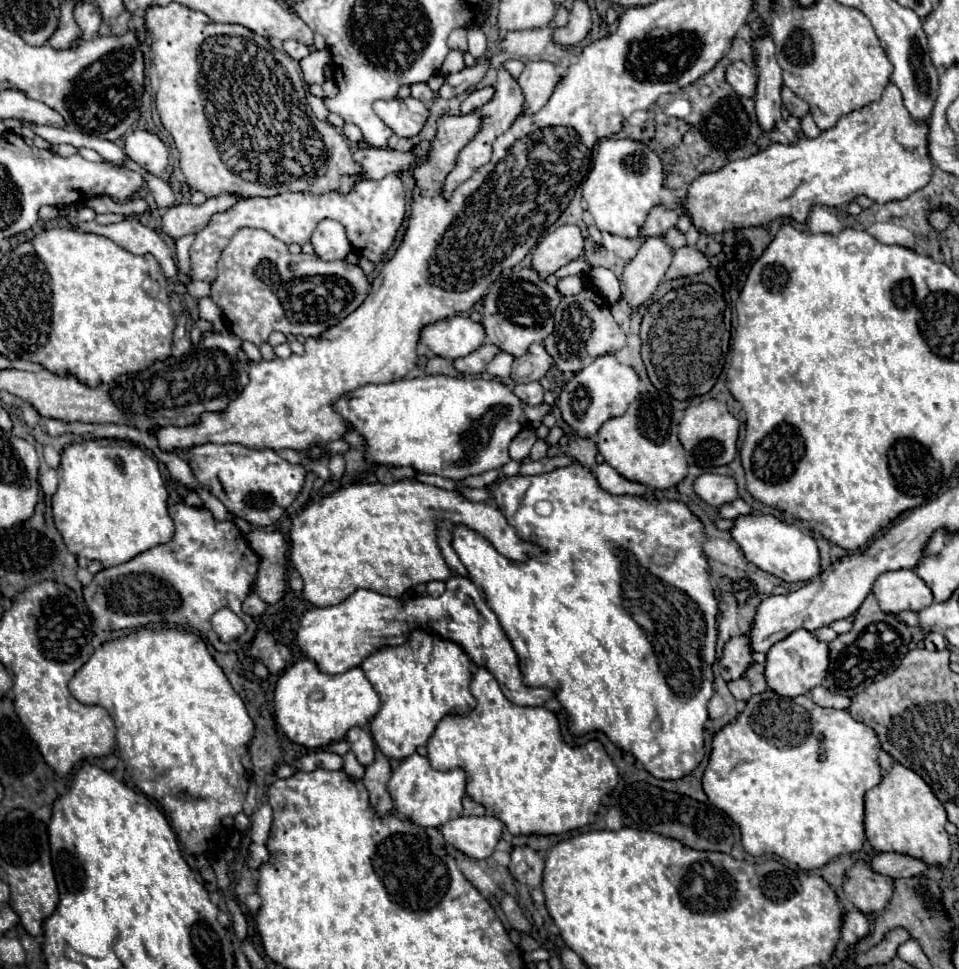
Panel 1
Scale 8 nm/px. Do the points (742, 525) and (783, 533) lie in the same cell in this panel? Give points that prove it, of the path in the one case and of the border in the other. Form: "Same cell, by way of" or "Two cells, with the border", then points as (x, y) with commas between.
Same cell, by way of (762, 531)

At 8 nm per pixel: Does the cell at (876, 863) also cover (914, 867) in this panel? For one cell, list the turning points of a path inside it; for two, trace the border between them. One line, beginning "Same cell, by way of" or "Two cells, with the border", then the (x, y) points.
Same cell, by way of (895, 867)

